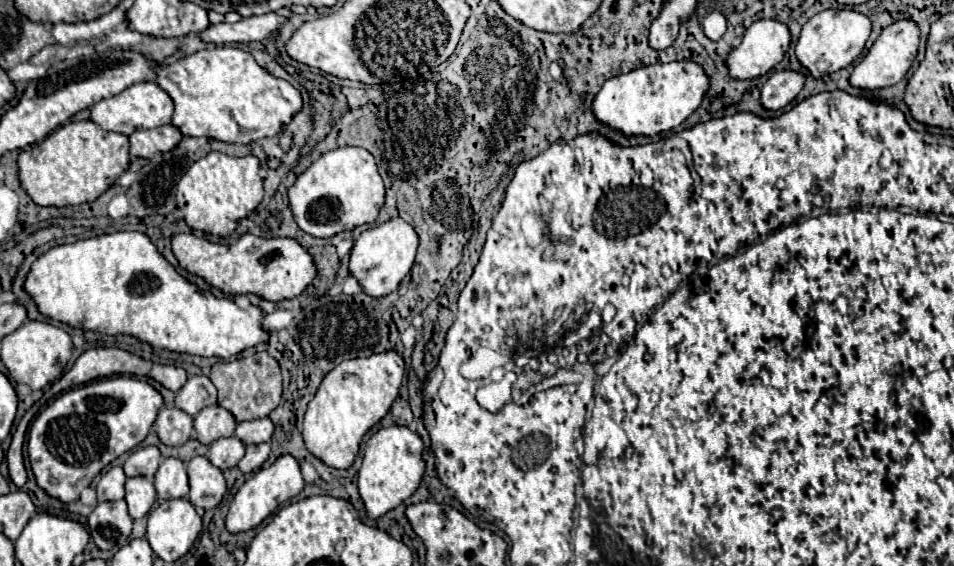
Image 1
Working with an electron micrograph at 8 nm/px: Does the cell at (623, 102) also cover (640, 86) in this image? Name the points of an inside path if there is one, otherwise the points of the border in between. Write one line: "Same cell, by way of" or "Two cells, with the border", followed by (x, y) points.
Same cell, by way of (631, 95)

